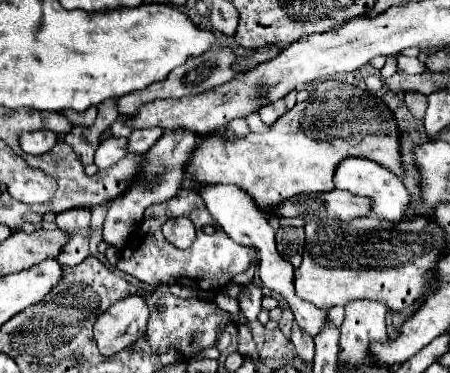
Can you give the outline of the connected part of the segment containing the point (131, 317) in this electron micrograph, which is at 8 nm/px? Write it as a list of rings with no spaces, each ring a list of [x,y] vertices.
[[[128,296],[116,302],[108,312],[98,316],[94,324],[94,340],[100,354],[110,356],[126,348],[144,332],[144,300]]]

